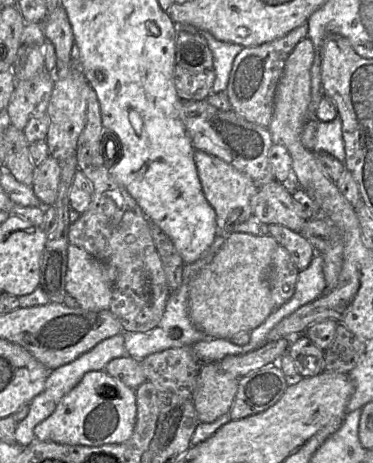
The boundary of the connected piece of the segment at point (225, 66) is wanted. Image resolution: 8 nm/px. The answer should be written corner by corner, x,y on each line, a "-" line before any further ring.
190,24
177,25
180,30
193,34
200,34
207,40
208,46
213,55
213,65
215,70
212,93
226,91
233,61
244,47
239,44
220,41
208,31
196,28

